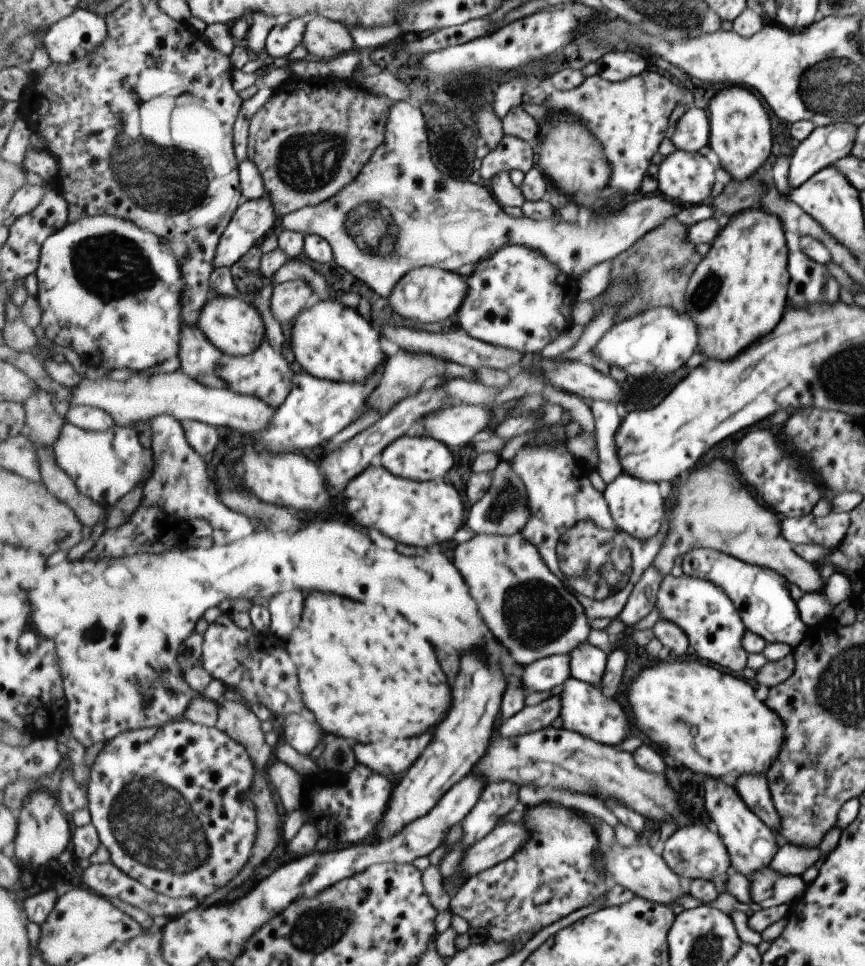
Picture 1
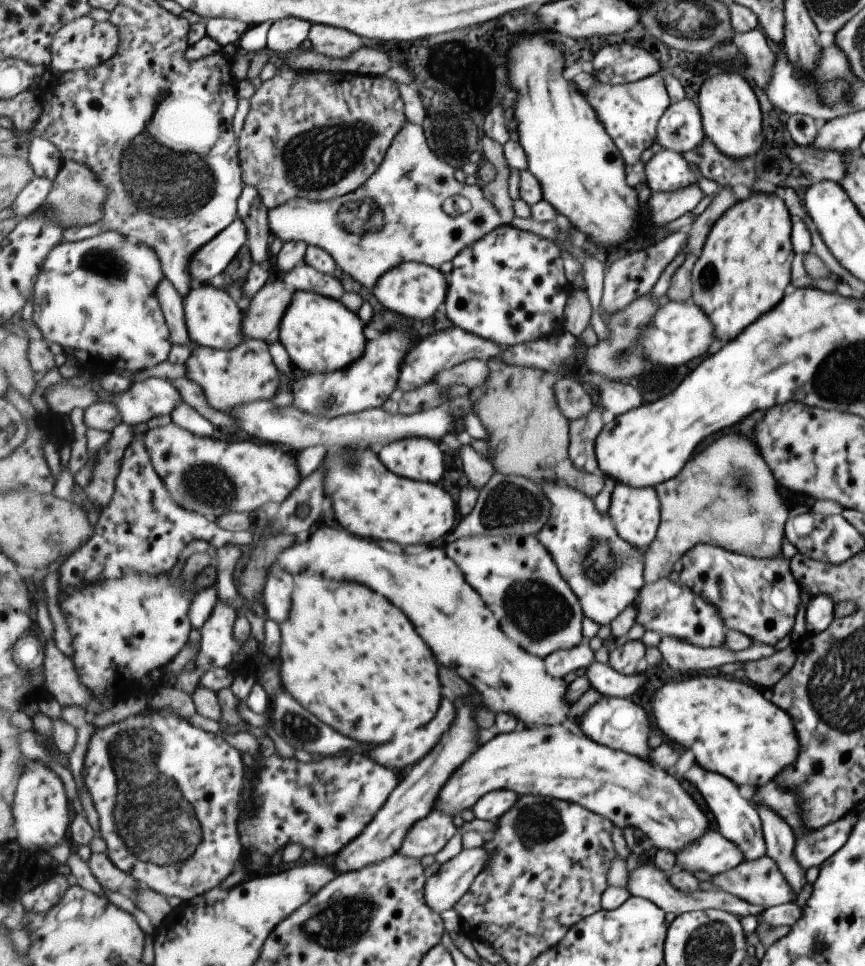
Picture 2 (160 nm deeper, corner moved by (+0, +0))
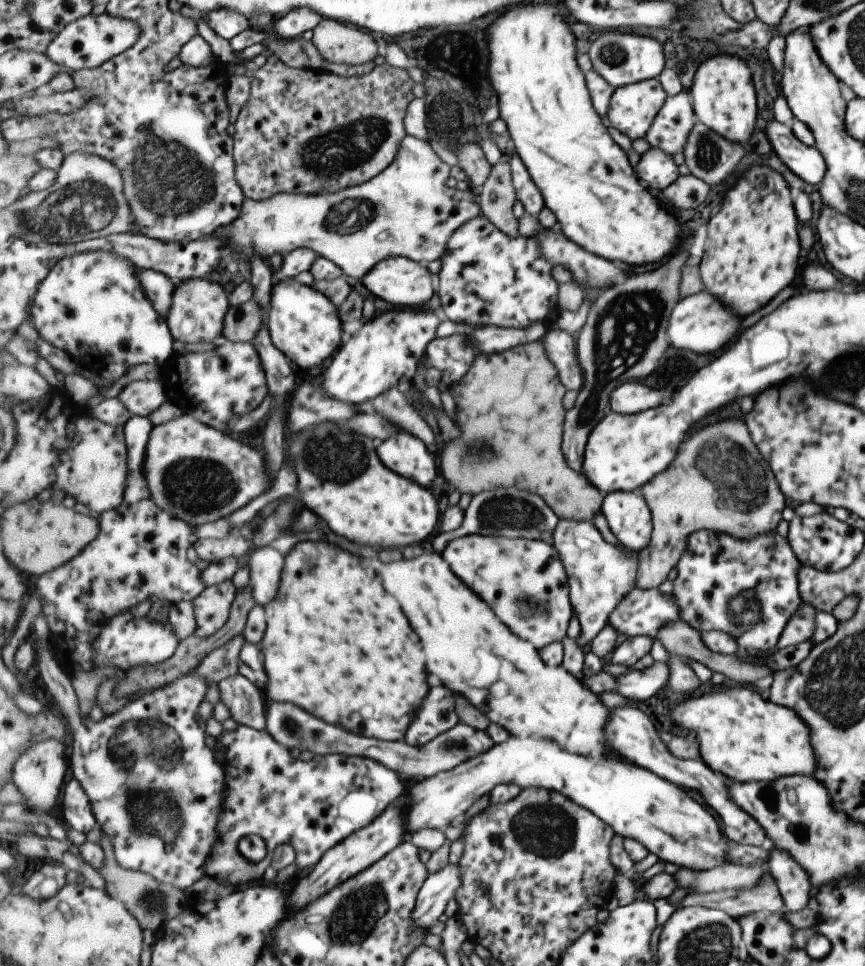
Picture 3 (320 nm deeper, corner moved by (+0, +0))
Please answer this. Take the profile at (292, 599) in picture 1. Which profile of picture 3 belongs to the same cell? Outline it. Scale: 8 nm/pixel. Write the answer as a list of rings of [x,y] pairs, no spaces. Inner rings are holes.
[[[257,547],[248,556],[249,582],[257,605],[269,604],[281,586],[285,556],[273,548]]]

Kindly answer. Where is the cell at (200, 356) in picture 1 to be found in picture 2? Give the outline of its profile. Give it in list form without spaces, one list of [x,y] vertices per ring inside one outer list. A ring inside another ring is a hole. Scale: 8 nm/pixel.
[[[167,277],[159,283],[156,293],[162,311],[166,316],[166,321],[173,337],[173,343],[189,346],[192,354],[199,346],[195,341],[191,340],[186,327],[186,314],[182,294]]]

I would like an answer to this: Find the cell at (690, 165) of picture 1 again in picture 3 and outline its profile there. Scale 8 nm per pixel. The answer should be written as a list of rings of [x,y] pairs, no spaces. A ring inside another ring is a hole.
[[[649,148],[640,155],[636,164],[638,177],[648,183],[648,188],[662,192],[669,188],[679,177],[679,166],[673,156],[664,150]]]

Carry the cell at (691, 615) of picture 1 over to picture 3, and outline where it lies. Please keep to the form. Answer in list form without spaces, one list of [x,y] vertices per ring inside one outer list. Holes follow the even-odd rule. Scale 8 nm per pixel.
[[[635,587],[612,612],[610,625],[628,638],[643,635],[655,639],[662,626],[682,620],[678,606],[673,594]]]

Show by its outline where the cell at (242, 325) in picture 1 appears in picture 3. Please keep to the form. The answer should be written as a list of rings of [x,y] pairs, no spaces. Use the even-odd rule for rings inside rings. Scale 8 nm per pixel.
[[[205,279],[186,280],[175,287],[166,321],[175,340],[185,343],[209,343],[217,336],[223,336],[224,320],[230,308],[230,297],[227,297],[221,284]]]

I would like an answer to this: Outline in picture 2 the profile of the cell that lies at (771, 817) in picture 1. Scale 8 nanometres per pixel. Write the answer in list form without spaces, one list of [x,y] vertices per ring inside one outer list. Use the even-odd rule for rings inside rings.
[[[753,803],[760,818],[760,829],[767,855],[777,867],[777,870],[788,882],[789,888],[796,894],[803,888],[805,869],[798,865],[794,855],[794,841],[791,829],[772,810],[763,805]]]

